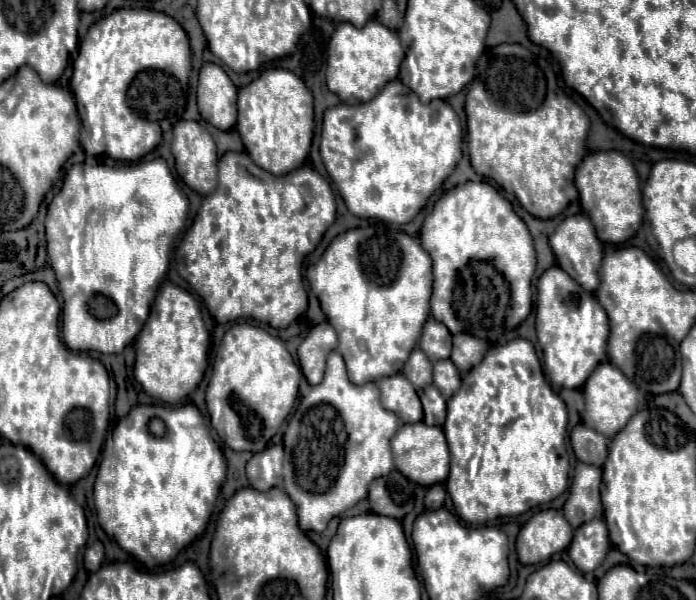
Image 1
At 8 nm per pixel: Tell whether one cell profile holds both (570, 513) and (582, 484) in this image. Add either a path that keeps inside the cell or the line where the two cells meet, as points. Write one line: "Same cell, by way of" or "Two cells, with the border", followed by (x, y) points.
Same cell, by way of (576, 486)

